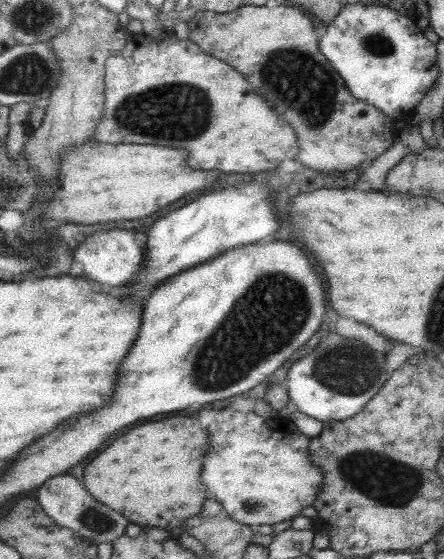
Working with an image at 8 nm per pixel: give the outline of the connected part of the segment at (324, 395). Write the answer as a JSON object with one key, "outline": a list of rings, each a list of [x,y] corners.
{"outline":[[[327,334],[321,344],[317,344],[309,354],[303,355],[290,364],[285,376],[284,387],[288,399],[295,409],[315,420],[338,421],[351,418],[362,409],[370,398],[373,398],[389,378],[389,370],[385,363],[385,354],[382,351],[374,351],[365,343],[351,338],[343,338],[337,334]]]}

